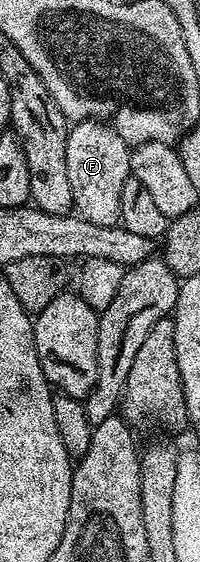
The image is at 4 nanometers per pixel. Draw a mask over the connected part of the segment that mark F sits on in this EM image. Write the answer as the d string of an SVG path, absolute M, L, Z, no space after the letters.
M82 119L70 126L67 137L67 181L71 181L71 193L73 194L73 206L76 214L80 215L82 219L91 221L95 225L118 226L121 218L123 185L131 178L129 170L130 150L130 144L125 143L104 121Z

